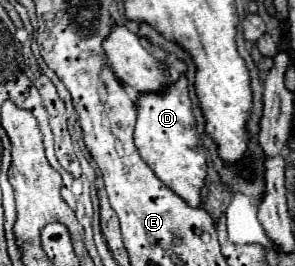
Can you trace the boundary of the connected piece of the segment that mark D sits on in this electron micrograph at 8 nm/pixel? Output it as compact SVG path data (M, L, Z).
M180 75L176 83L168 85L160 93L140 93L138 103L136 103L136 115L138 119L136 119L136 129L134 129L134 143L144 163L156 173L156 177L160 177L160 181L164 181L188 205L192 207L200 205L200 187L204 185L204 177L206 177L206 149L196 131L196 119L192 111L192 101L188 97L186 75Z

